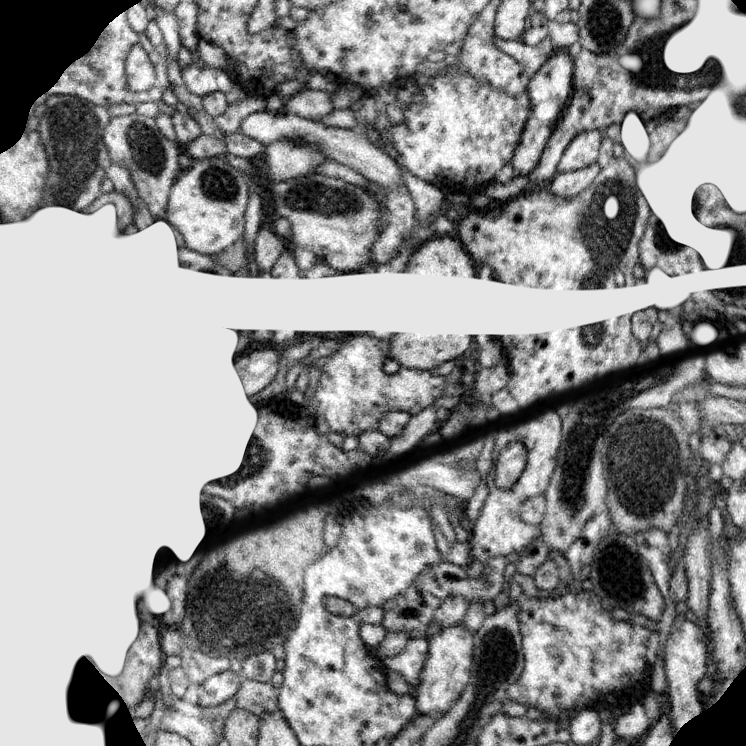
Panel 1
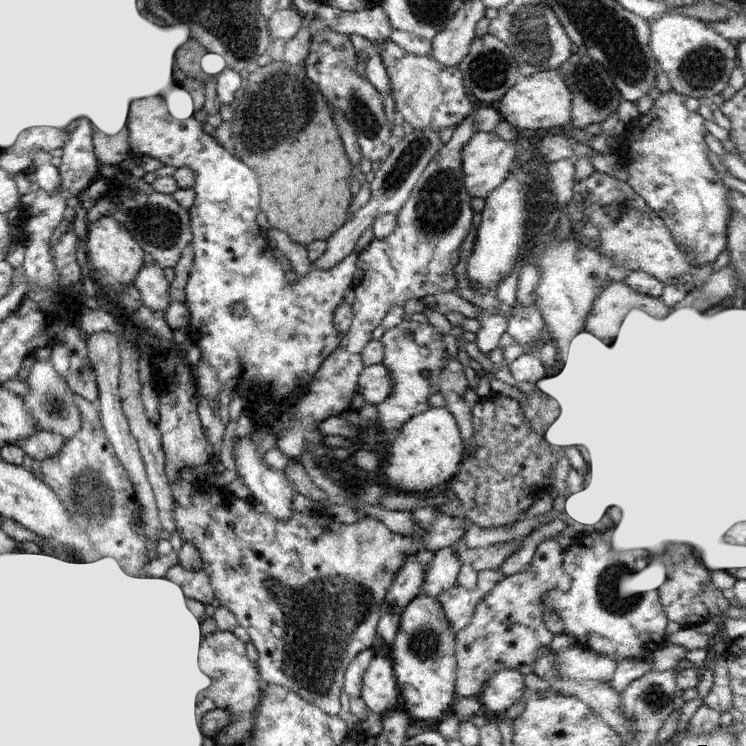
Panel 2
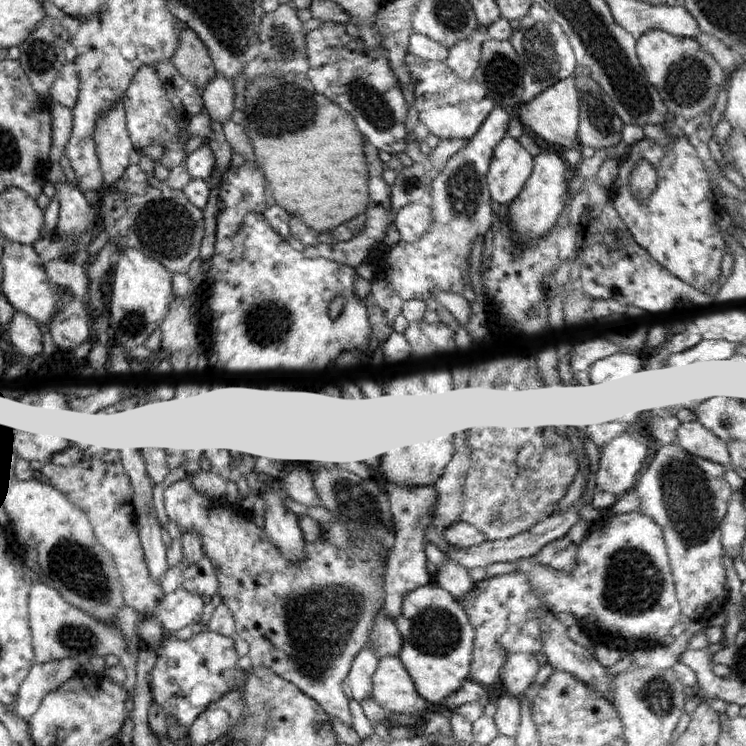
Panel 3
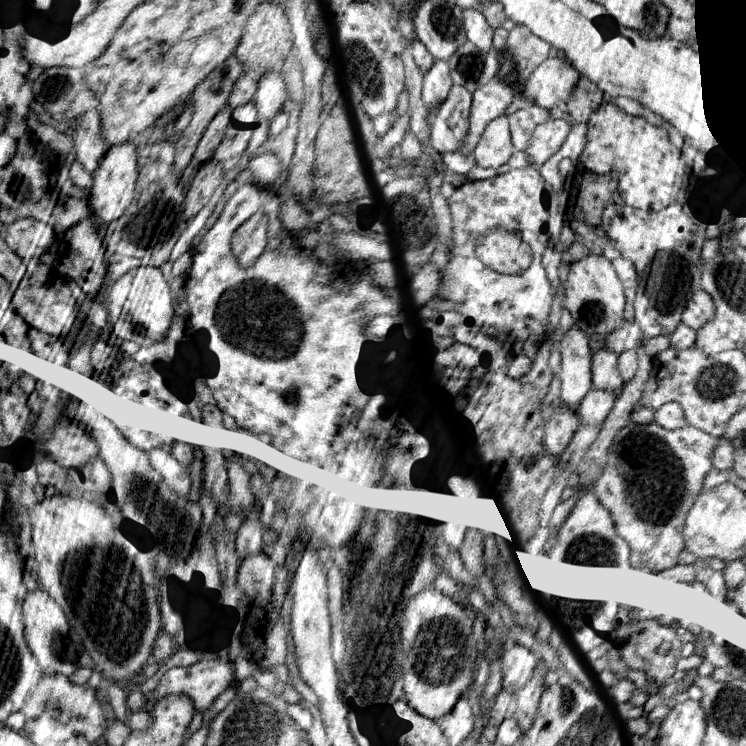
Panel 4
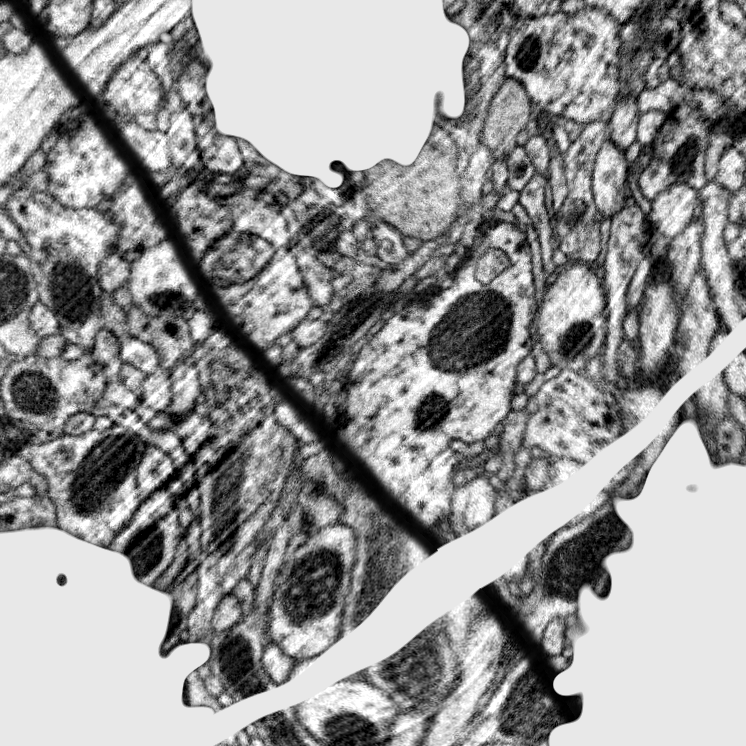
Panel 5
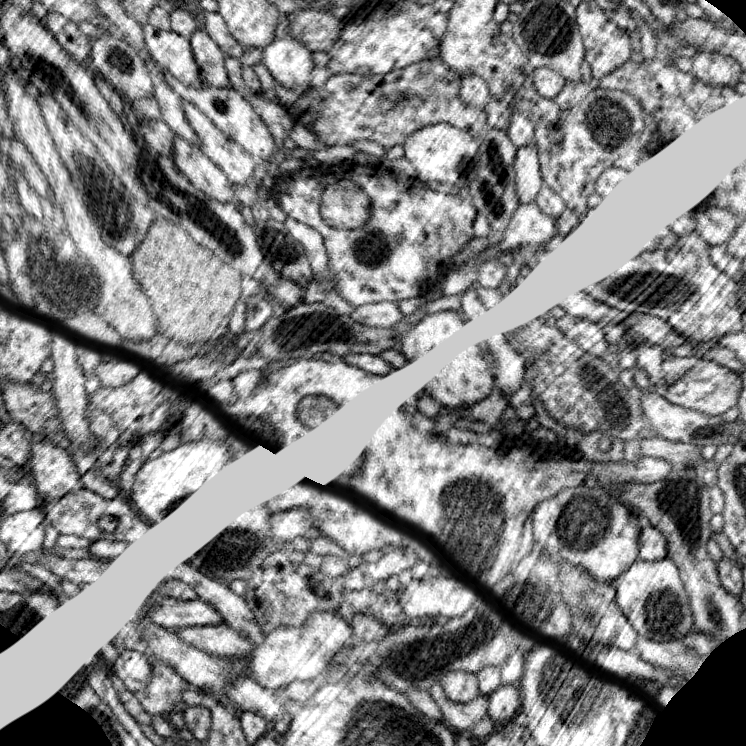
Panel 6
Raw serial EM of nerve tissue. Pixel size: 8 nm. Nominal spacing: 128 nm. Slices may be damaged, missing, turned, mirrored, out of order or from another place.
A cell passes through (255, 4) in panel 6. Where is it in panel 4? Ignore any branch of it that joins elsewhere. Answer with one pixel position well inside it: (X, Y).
(551, 85)

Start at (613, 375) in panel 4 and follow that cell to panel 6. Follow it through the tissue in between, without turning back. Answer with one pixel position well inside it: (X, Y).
(530, 184)

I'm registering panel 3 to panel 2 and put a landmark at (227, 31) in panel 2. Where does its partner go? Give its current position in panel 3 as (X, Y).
(220, 23)

